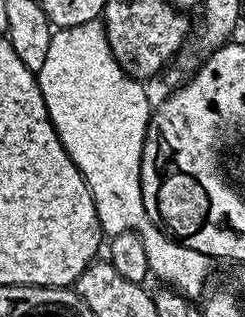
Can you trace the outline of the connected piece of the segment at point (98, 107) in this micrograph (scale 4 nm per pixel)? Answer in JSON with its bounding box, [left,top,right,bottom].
[35,21,211,299]

